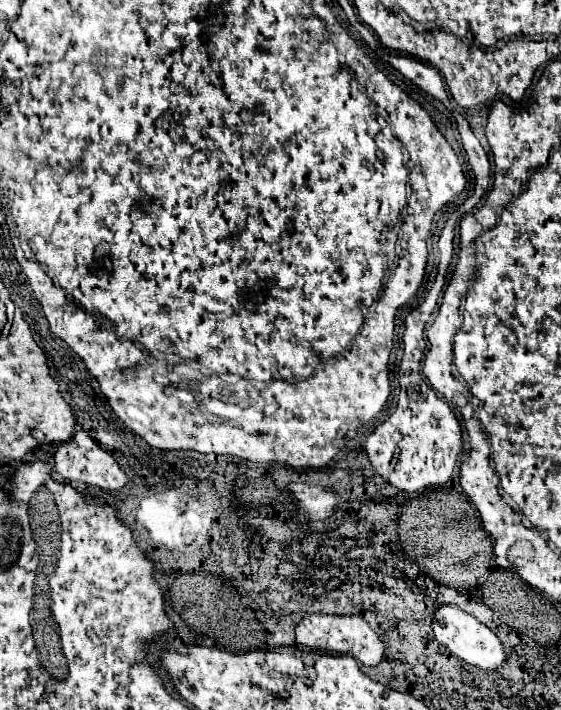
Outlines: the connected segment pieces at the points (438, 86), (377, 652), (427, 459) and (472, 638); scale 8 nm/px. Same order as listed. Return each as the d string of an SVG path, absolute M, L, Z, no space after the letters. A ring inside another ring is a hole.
M420 64L420 88L426 92L426 94L432 94L436 100L442 100L442 102L450 102L446 90L444 90L444 82L440 78L440 72L432 66L426 66L426 64Z
M306 614L296 626L296 642L310 650L334 652L342 656L352 656L364 666L376 666L382 660L384 644L368 622L360 614Z
M406 316L404 358L400 362L400 394L394 414L368 436L370 464L394 488L420 492L428 486L444 486L458 464L462 452L462 430L452 408L420 376L424 342L424 316Z
M444 604L444 606L436 608L434 620L432 620L432 630L440 644L448 646L454 656L458 656L460 660L464 660L472 666L478 666L482 670L496 670L506 660L506 654L504 654L504 648L502 648L502 642L498 640L498 636L488 626L484 626L480 620L476 620L472 614L460 610L458 606Z

